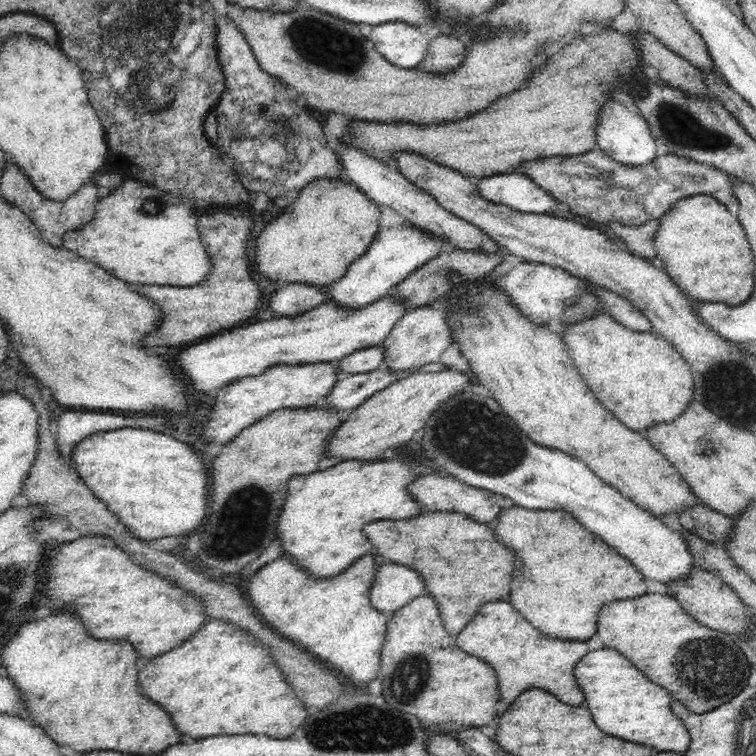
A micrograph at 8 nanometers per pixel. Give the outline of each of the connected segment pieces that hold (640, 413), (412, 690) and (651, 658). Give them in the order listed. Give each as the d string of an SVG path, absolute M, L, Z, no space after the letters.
M606 311L566 326L562 341L568 356L597 400L626 428L644 433L650 426L672 422L694 400L690 365L654 330L630 330Z
M418 596L414 602L410 601L388 618L386 643L381 652L378 676L382 676L382 694L392 708L414 714L423 726L454 724L457 728L480 728L496 718L496 704L500 696L494 670L480 658L474 658L456 646L454 635L450 636L444 630L444 621L432 596Z
M646 593L602 606L598 614L598 634L610 640L602 642L604 647L618 650L652 682L660 682L668 690L672 686L672 700L682 702L696 714L714 710L732 700L746 686L750 676L751 666L736 638L702 626L668 594Z

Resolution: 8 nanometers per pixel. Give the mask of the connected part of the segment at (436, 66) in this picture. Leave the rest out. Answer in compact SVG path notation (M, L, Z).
M436 36L430 42L428 54L418 70L443 75L462 66L466 58L467 42L453 36Z

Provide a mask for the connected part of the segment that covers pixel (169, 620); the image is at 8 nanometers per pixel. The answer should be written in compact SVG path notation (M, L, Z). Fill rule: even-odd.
M83 536L74 542L58 544L58 547L49 550L48 572L44 584L44 596L54 600L52 612L62 609L76 610L82 624L86 624L86 633L100 640L114 640L124 638L132 642L138 656L160 656L166 650L173 650L182 645L192 634L196 634L206 624L204 601L194 597L190 591L178 588L178 585L166 578L160 578L154 572L148 572L138 563L132 562L130 555L122 551L111 538L107 536Z

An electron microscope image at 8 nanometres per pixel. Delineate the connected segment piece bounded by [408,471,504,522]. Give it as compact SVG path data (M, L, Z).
M426 471L420 478L410 482L408 488L410 488L410 495L414 496L416 502L420 504L420 512L442 510L442 512L456 512L456 514L474 518L476 522L490 522L490 520L498 518L500 510L503 510L504 497L502 495L486 489L468 486L452 476L440 477L440 475L434 475L431 471L429 473Z

